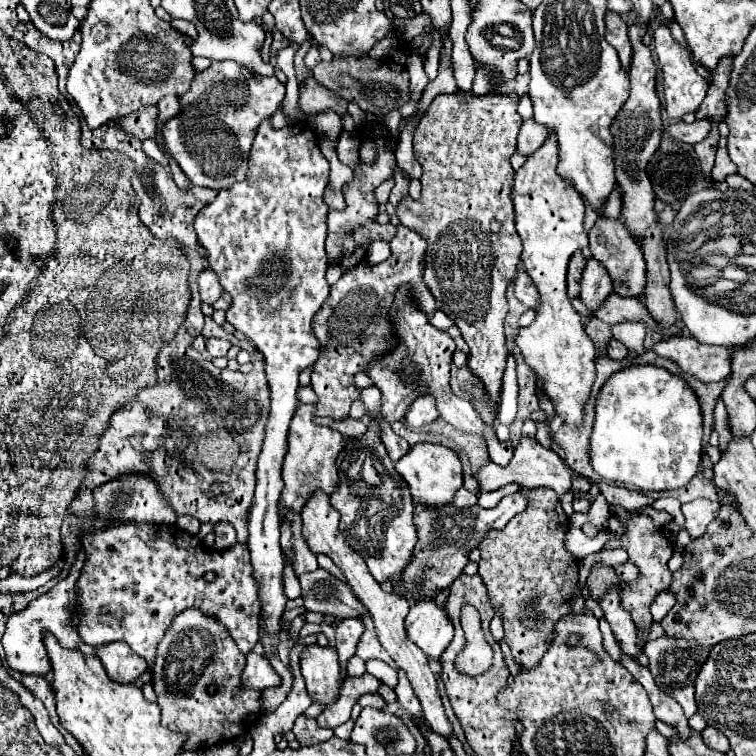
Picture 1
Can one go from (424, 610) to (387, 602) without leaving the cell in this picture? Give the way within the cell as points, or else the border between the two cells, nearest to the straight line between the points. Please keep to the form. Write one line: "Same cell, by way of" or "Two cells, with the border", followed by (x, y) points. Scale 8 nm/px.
Two cells, with the border (411, 605), (409, 614), (405, 617), (407, 635), (411, 641), (414, 641), (423, 650), (423, 653), (430, 660)

